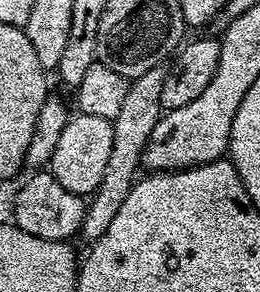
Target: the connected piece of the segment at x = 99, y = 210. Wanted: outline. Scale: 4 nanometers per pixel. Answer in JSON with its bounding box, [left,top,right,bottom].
[78,64,167,242]

